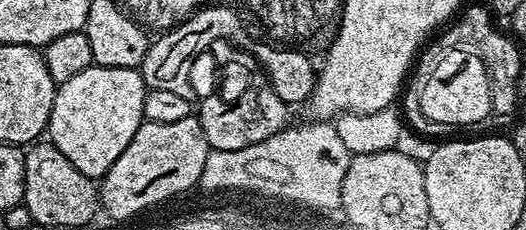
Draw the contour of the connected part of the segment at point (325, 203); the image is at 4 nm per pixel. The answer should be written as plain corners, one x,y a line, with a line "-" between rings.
334,125
312,126
316,127
289,126
269,139
263,139
258,145
246,145
243,154
238,149
209,150
199,186
205,192
209,191
211,187
252,187
272,195
287,196
287,200
292,205
301,203
302,206
313,207
316,211
339,212
341,210
342,181
346,177
350,152
346,149
342,137
338,137
338,129

